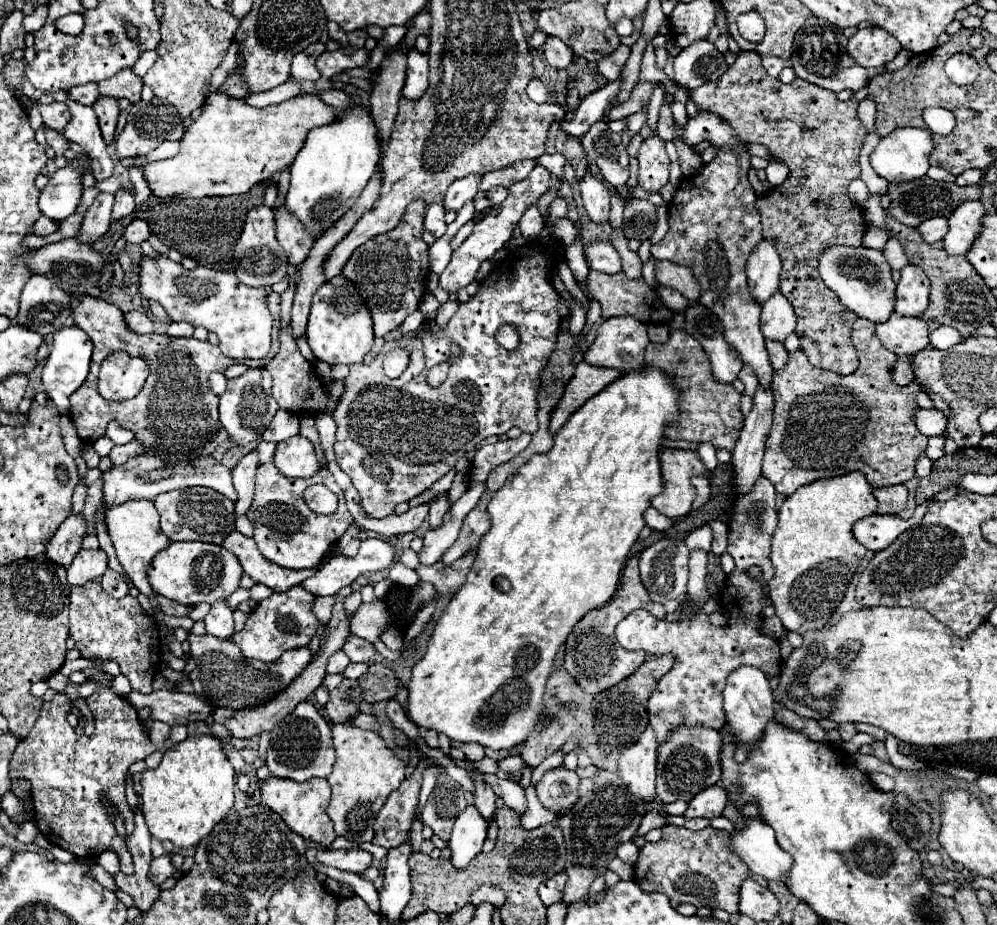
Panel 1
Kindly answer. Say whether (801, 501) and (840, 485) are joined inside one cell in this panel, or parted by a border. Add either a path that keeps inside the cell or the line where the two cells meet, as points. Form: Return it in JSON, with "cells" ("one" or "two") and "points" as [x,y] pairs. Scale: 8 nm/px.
{"cells":"one","points":[[820,494]]}

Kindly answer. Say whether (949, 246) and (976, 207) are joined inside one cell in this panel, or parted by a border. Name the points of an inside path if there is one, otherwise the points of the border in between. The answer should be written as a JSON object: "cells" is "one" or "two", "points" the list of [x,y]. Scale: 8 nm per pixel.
{"cells":"one","points":[[968,230]]}

